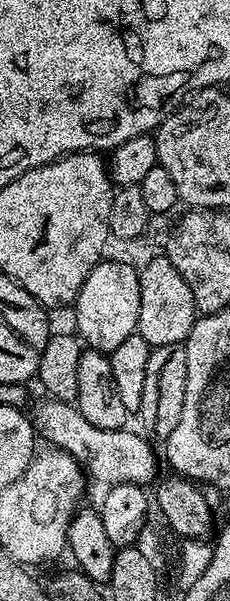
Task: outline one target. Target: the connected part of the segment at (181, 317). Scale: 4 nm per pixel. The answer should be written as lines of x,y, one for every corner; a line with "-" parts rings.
164,253
154,256
145,267
141,266
139,273
142,306
138,309
137,332
151,348
183,344
198,318
194,293
190,293
190,285
182,281
182,273
174,269
174,265

